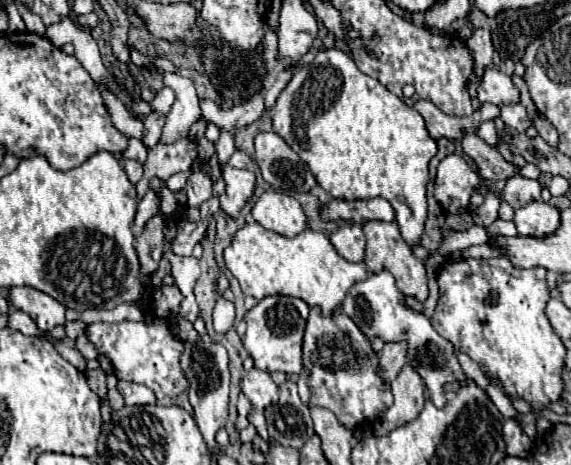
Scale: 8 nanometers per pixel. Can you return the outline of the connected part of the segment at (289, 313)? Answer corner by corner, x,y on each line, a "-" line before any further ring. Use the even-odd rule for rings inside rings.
265,297
251,311
247,321
247,333
243,339
245,349
255,361
257,369
265,371
283,371
287,375
301,375
301,341
305,333
305,323
309,317
309,305
295,297

